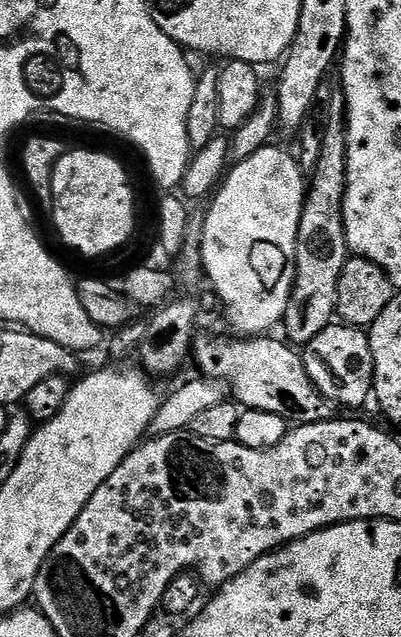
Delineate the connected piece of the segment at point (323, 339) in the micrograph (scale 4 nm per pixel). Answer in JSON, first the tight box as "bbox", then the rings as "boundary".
{"bbox":[302,321,374,407],"boundary":[[[333,321],[314,341],[303,344],[302,358],[310,381],[326,397],[329,403],[340,407],[360,407],[374,395],[374,357],[370,349],[368,331],[352,327],[349,323]]]}

